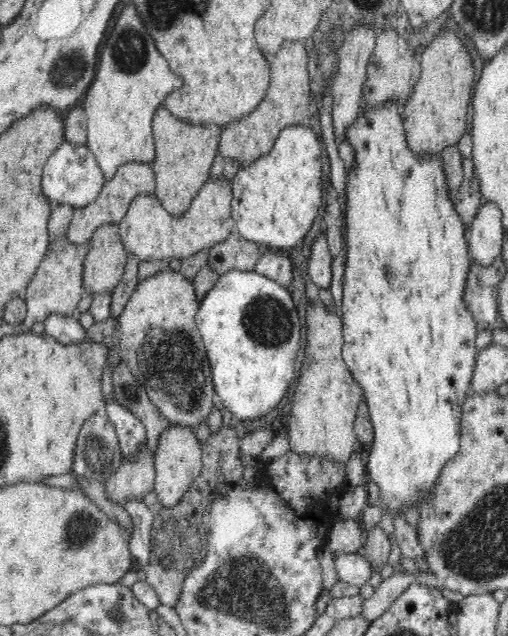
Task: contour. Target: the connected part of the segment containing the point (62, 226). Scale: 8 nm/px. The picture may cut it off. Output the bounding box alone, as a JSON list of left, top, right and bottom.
[22,204,90,331]

